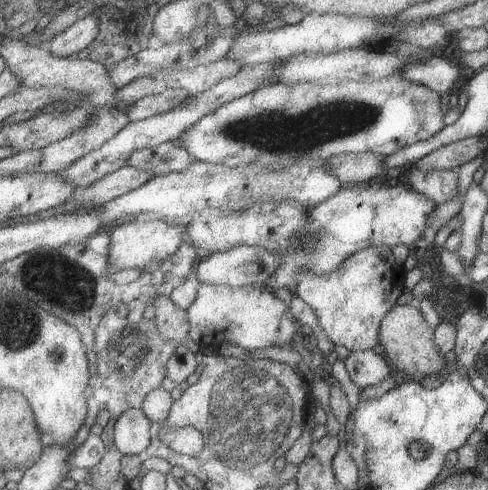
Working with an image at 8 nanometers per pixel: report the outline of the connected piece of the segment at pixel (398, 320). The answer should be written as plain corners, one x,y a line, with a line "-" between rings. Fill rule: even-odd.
414,304
392,307
382,317
378,331
378,342
383,346
385,355
387,355
387,361
395,369
403,371
405,374
414,375
417,379
430,376
431,374
436,376
444,376
446,374
445,359
434,342
434,329
427,325
425,320
423,320
423,315
421,315

